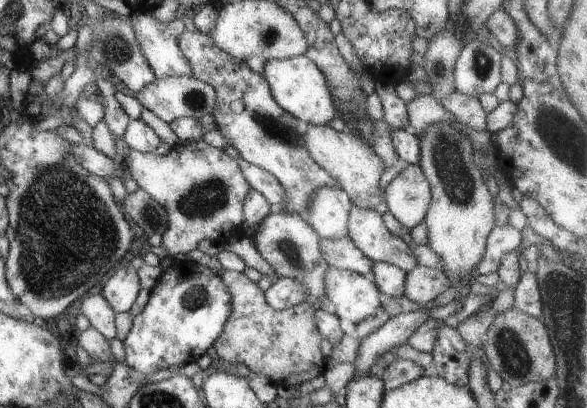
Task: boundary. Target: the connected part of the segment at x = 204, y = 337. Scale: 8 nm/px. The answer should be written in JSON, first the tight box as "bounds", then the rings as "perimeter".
{"bounds":[122,259,231,375],"perimeter":[[[189,259],[173,260],[172,265],[164,269],[156,285],[151,289],[150,301],[146,303],[144,311],[133,317],[132,329],[122,341],[126,352],[125,363],[138,375],[150,375],[171,365],[196,362],[220,337],[230,313],[231,296],[220,274],[213,273],[208,267],[191,262]]]}

